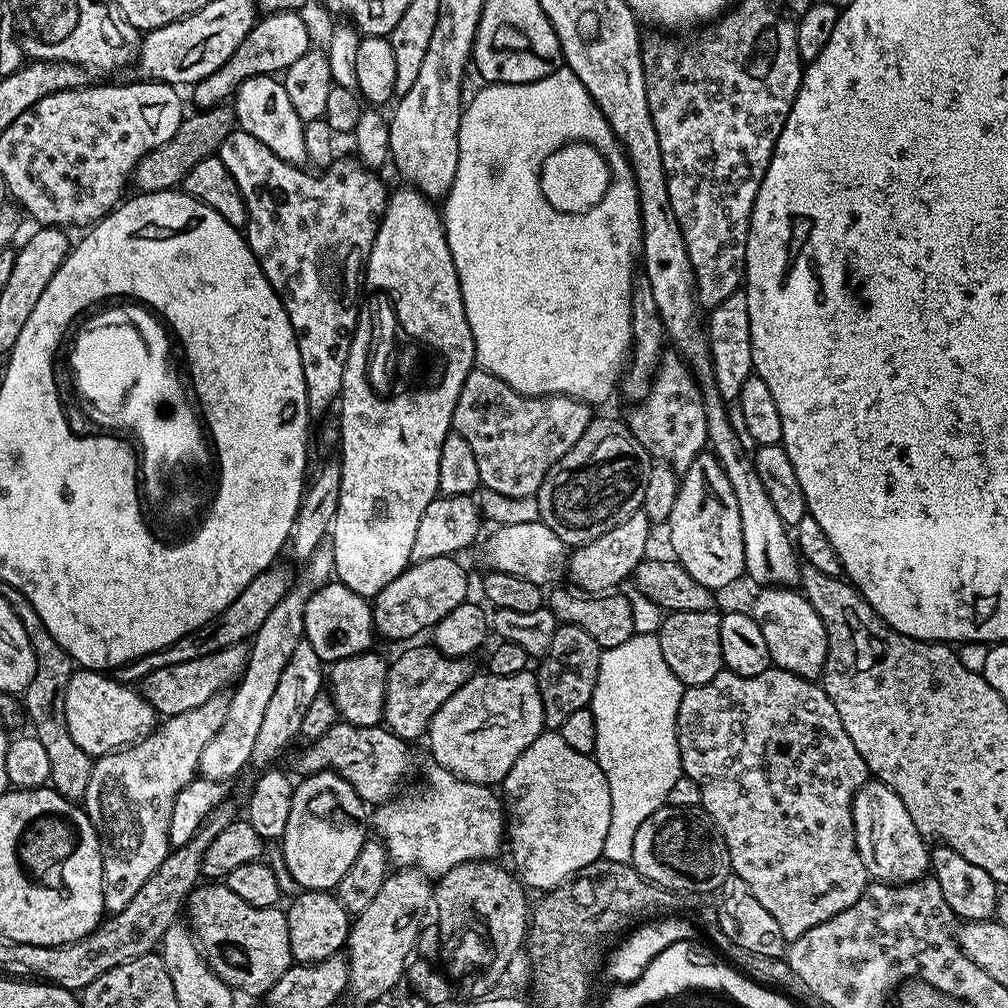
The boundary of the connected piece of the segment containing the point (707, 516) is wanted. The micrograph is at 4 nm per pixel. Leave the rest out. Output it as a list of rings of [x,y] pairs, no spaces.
[[[705,450],[682,473],[677,490],[677,501],[666,523],[668,540],[672,543],[675,559],[687,570],[694,582],[702,582],[713,590],[728,588],[739,576],[745,575],[742,518],[734,486],[726,478],[720,460]]]

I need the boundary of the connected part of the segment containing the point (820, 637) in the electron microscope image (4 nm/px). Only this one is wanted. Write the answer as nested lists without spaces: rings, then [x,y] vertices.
[[[764,586],[757,592],[760,593],[752,600],[750,614],[754,622],[758,622],[762,638],[766,638],[772,664],[790,674],[798,674],[802,678],[815,681],[824,671],[828,653],[826,626],[822,618],[818,618],[814,606],[803,591],[795,587]]]

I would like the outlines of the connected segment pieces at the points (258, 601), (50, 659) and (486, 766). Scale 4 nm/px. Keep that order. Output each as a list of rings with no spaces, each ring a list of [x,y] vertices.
[[[282,564],[273,565],[260,576],[256,576],[242,594],[230,602],[230,606],[226,610],[222,610],[220,616],[215,616],[209,624],[203,624],[198,630],[194,630],[190,634],[186,634],[182,638],[178,638],[178,642],[174,642],[170,646],[166,646],[157,652],[146,654],[137,660],[131,660],[123,668],[119,669],[119,679],[125,682],[139,682],[144,679],[146,674],[150,674],[154,670],[162,670],[162,666],[178,666],[178,662],[194,662],[194,658],[202,658],[211,652],[217,652],[219,648],[223,648],[230,644],[241,643],[242,637],[239,632],[251,633],[260,627],[260,623],[267,617],[270,610],[274,608],[282,600],[286,593],[295,583],[296,576],[291,570],[282,566]]]
[[[8,588],[6,595],[10,606],[18,614],[26,634],[30,638],[30,646],[36,655],[36,669],[34,678],[29,682],[22,693],[22,708],[32,719],[31,731],[38,742],[42,742],[46,748],[47,757],[50,758],[49,781],[51,787],[58,794],[73,802],[83,801],[86,794],[86,786],[90,786],[90,774],[94,763],[93,757],[82,750],[82,746],[76,745],[74,738],[70,738],[70,730],[66,730],[66,714],[64,703],[66,702],[66,686],[70,682],[74,671],[74,661],[62,646],[46,630],[42,618],[30,606],[30,602],[24,599],[24,595],[16,588]]]
[[[525,670],[509,676],[491,674],[473,674],[467,682],[456,691],[434,714],[428,723],[426,741],[437,765],[450,770],[463,780],[475,784],[499,785],[506,779],[514,762],[518,761],[522,750],[534,742],[541,732],[545,731],[544,715],[542,714],[542,694],[538,694],[538,682],[535,671]]]

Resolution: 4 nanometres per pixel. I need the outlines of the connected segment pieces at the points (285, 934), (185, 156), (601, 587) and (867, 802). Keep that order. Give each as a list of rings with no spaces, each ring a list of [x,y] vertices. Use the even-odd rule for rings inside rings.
[[[208,882],[208,885],[197,887],[186,901],[187,923],[190,925],[199,945],[200,951],[204,954],[204,959],[226,982],[228,987],[237,993],[245,992],[248,996],[260,996],[271,992],[272,987],[286,974],[286,970],[291,968],[294,961],[290,950],[290,930],[288,929],[287,915],[279,907],[259,908],[250,906],[230,890],[227,883]]]
[[[217,106],[207,110],[196,110],[185,115],[178,126],[178,134],[170,138],[162,146],[158,146],[150,154],[146,154],[138,162],[134,173],[134,184],[140,192],[167,192],[183,185],[184,175],[202,158],[215,156],[220,151],[222,142],[233,132],[236,124],[236,113],[231,107]]]
[[[643,511],[630,514],[626,522],[614,526],[614,530],[606,530],[598,538],[571,549],[566,560],[566,572],[580,589],[588,594],[608,594],[619,589],[624,579],[631,577],[641,562],[646,559],[644,552],[648,548],[648,530],[650,523]]]
[[[872,778],[856,791],[852,799],[852,817],[858,854],[869,877],[881,884],[914,884],[929,871],[930,848],[926,837],[914,826],[914,818],[902,806],[902,798]]]

